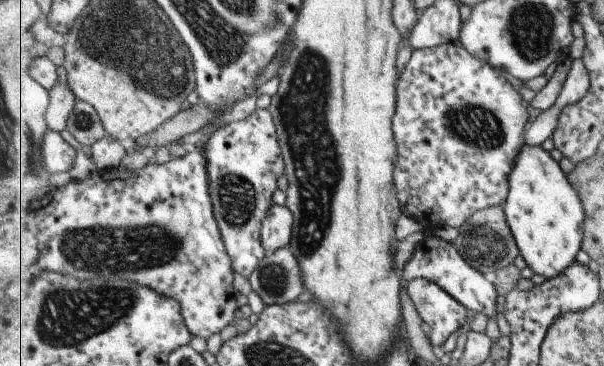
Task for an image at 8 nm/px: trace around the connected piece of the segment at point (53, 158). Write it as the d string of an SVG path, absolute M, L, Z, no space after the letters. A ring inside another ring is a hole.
M48 130L42 142L42 158L46 170L50 174L68 172L74 164L76 149L77 147L70 141L64 140L58 131Z

